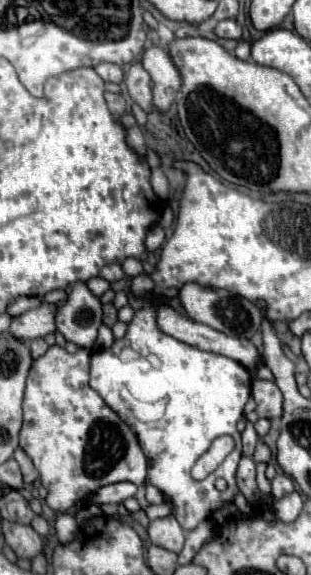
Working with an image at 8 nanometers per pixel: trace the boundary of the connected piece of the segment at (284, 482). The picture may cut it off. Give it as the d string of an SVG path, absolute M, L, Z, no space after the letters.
M277 475L277 477L271 481L271 493L273 493L273 497L277 497L277 499L289 495L293 489L295 489L295 487L293 487L293 481L291 481L291 477L287 477L287 475Z

